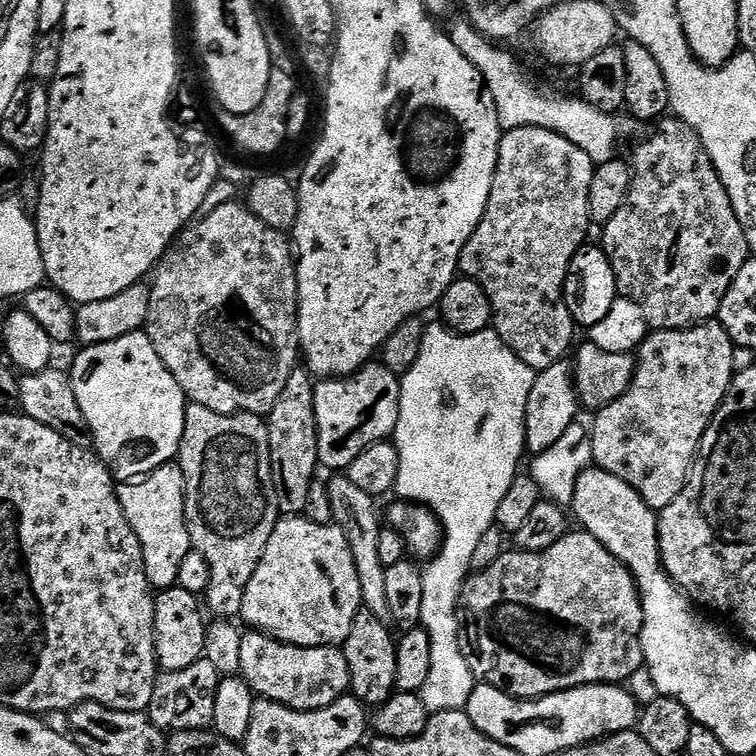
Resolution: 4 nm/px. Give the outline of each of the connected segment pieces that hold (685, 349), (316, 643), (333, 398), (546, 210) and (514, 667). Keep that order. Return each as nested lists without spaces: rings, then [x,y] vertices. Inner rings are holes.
[[[705,322],[696,325],[694,328],[682,328],[679,332],[656,330],[649,334],[641,342],[638,351],[635,353],[636,373],[626,390],[626,394],[622,394],[622,398],[610,402],[605,408],[601,408],[595,413],[596,421],[592,424],[592,445],[590,445],[595,467],[614,474],[614,478],[622,478],[622,482],[626,482],[631,486],[642,498],[642,502],[646,502],[646,506],[652,509],[653,512],[659,514],[666,506],[670,506],[670,502],[674,502],[674,498],[678,498],[678,494],[682,494],[682,490],[688,481],[688,474],[692,470],[692,464],[696,461],[696,451],[699,450],[702,438],[706,434],[714,414],[720,409],[720,404],[724,401],[724,396],[732,385],[734,369],[737,367],[736,355],[738,355],[738,352],[732,339],[726,334],[726,330],[719,322]]]
[[[303,514],[277,520],[270,534],[270,542],[266,542],[266,550],[258,562],[258,570],[254,570],[250,586],[246,586],[239,619],[245,620],[249,629],[265,632],[283,644],[303,648],[334,648],[343,646],[346,638],[350,638],[350,626],[354,626],[354,618],[361,610],[354,554],[350,554],[350,544],[346,542],[346,534],[342,534],[340,527],[334,522],[319,524]]]
[[[369,362],[350,376],[324,378],[315,385],[314,415],[317,419],[317,458],[325,468],[346,470],[362,450],[374,446],[379,440],[388,440],[396,431],[400,413],[400,381],[388,368],[379,362]]]
[[[526,125],[522,126],[520,129],[505,131],[500,137],[498,166],[496,167],[496,177],[492,183],[488,209],[482,218],[482,222],[478,226],[478,230],[474,230],[470,242],[466,242],[466,246],[460,255],[460,272],[463,273],[467,279],[478,282],[478,286],[482,286],[482,290],[486,290],[486,298],[490,298],[494,330],[500,335],[502,342],[506,342],[506,346],[510,350],[514,350],[514,354],[518,358],[522,358],[522,362],[526,362],[526,366],[530,366],[535,373],[561,363],[561,361],[567,357],[564,355],[566,355],[568,351],[569,355],[574,348],[572,339],[575,338],[576,332],[578,333],[578,325],[576,321],[573,320],[570,310],[564,301],[564,283],[568,277],[570,262],[576,257],[577,252],[585,247],[587,241],[584,239],[588,236],[588,228],[590,229],[590,181],[594,179],[595,173],[596,164],[589,155],[552,130]]]
[[[583,530],[569,531],[554,546],[550,546],[541,552],[522,552],[519,550],[505,551],[486,570],[472,572],[464,582],[464,588],[460,592],[460,645],[462,654],[470,666],[473,676],[477,681],[494,686],[498,690],[515,696],[518,700],[537,700],[540,696],[549,696],[555,692],[564,692],[567,688],[581,688],[583,684],[618,684],[623,685],[636,671],[645,667],[644,651],[640,648],[640,635],[642,634],[642,622],[644,615],[640,609],[640,592],[636,588],[628,568],[598,538],[594,538]]]

